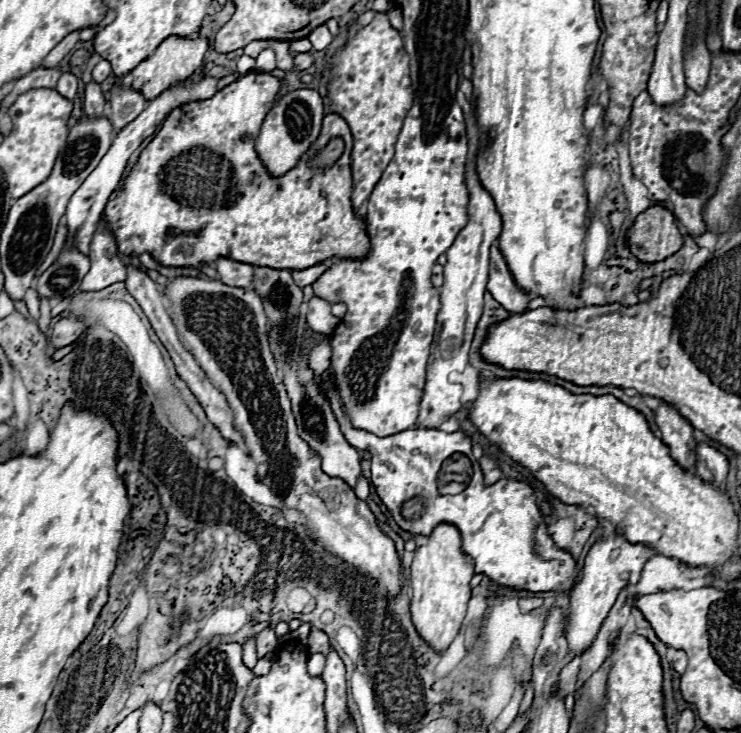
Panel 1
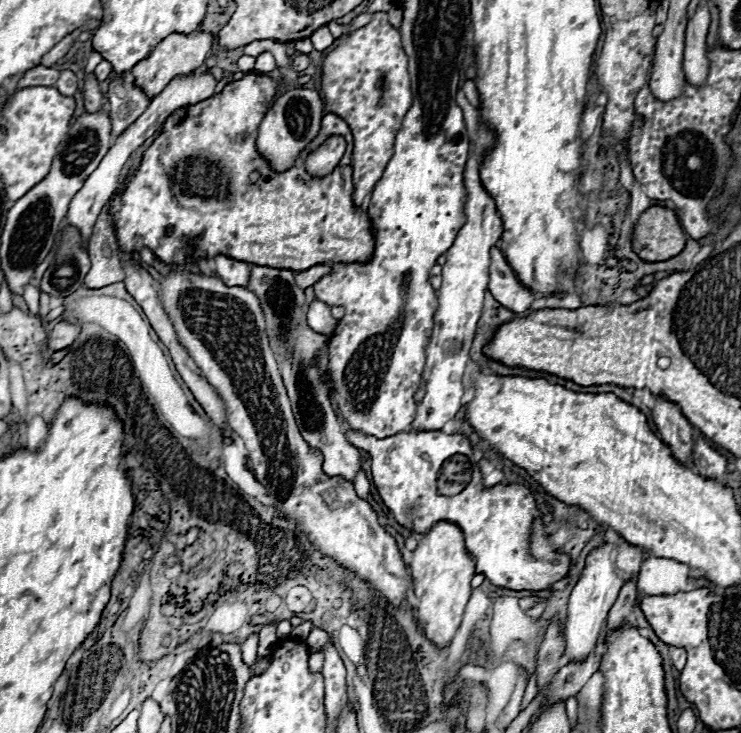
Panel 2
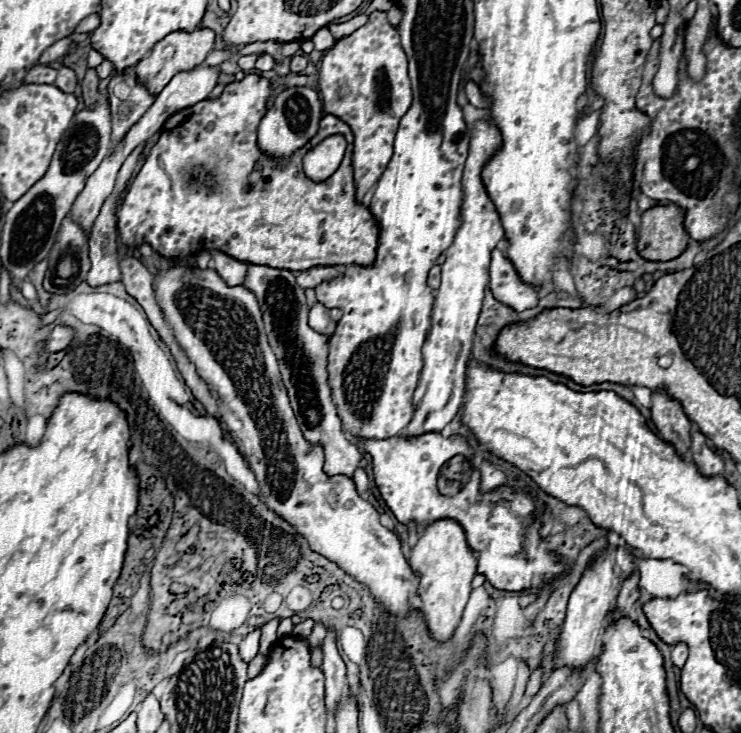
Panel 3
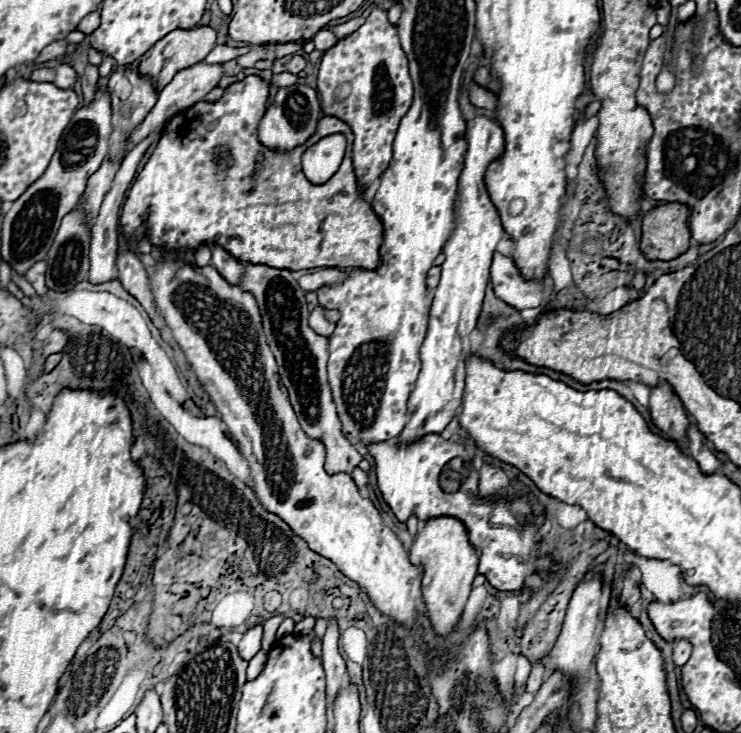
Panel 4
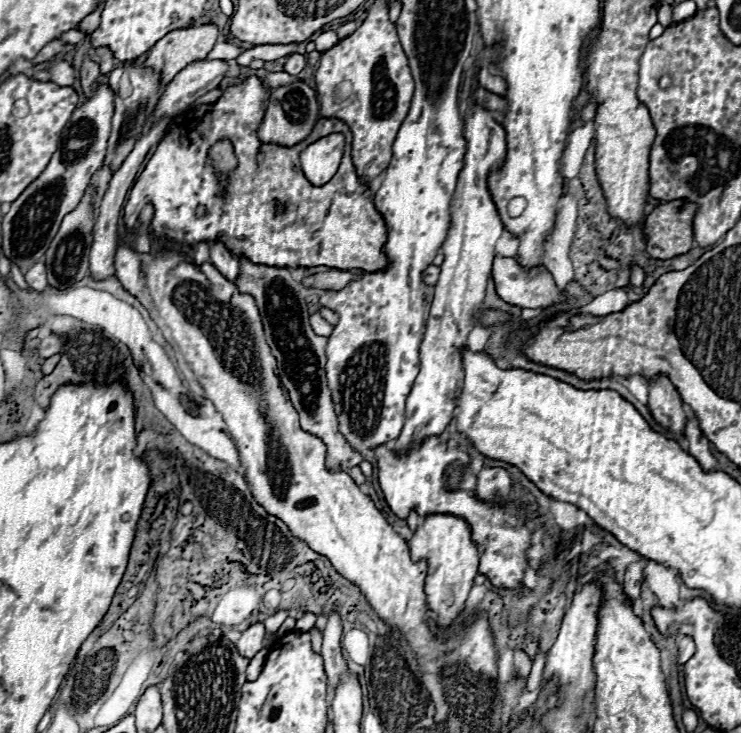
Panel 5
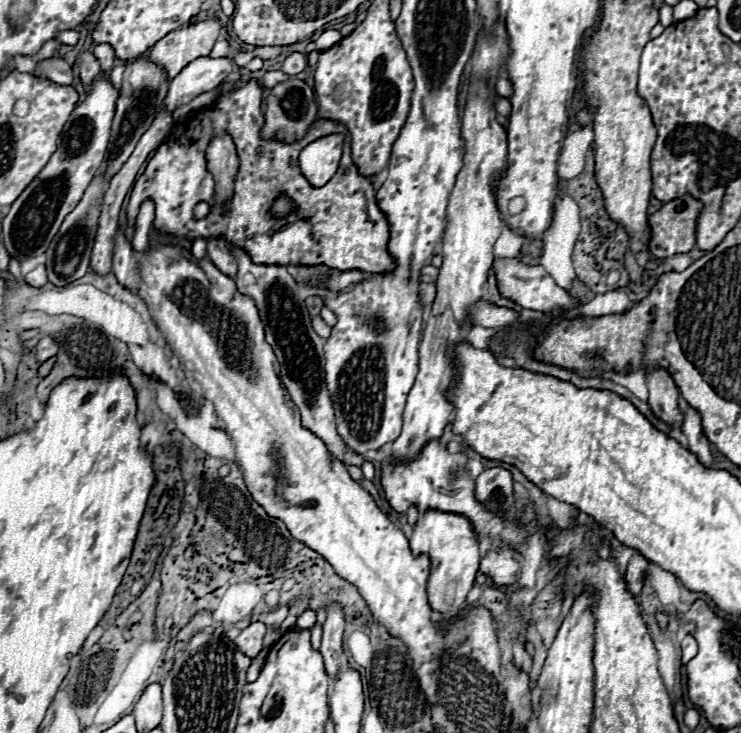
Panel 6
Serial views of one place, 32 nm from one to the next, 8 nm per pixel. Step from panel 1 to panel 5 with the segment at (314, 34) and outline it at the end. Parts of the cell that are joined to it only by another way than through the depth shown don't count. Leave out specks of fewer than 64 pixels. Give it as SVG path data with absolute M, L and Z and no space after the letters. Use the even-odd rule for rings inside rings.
M332 30L320 32L320 34L318 34L318 38L314 40L314 42L316 42L316 50L318 50L318 52L328 50L328 48L332 48L332 44L336 44L336 40L340 40L340 38L336 36L336 32L332 32Z

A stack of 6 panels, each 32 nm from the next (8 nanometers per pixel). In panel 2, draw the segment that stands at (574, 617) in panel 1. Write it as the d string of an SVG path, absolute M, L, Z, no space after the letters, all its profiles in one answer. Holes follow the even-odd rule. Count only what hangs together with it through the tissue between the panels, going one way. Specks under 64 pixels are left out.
M604 542L602 546L594 548L588 554L582 576L570 594L568 618L564 624L564 640L566 640L566 654L564 656L568 658L568 662L582 660L594 650L598 636L600 636L600 630L606 624L606 616L608 616L612 604L616 602L620 588L626 582L638 578L640 566L646 558L650 558L650 554L644 548L632 546L628 542L618 542L618 544Z

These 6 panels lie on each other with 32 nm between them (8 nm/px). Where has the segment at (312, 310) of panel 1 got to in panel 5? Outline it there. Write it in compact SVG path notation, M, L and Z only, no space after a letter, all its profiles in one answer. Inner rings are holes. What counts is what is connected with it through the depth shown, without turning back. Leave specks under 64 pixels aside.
M314 312L312 316L310 316L310 326L314 328L314 332L318 334L318 336L330 336L332 334L332 324L328 324L322 316L320 316L320 312Z

